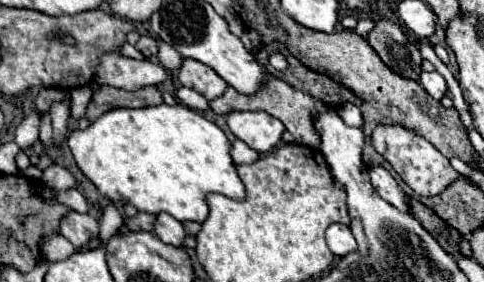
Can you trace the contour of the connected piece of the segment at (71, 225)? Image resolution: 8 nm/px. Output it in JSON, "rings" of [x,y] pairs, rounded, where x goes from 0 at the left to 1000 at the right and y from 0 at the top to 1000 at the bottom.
{"rings":[[[145,752],[124,787],[124,830],[140,844],[157,879],[178,872],[190,844],[202,837],[202,780],[186,759]]]}

